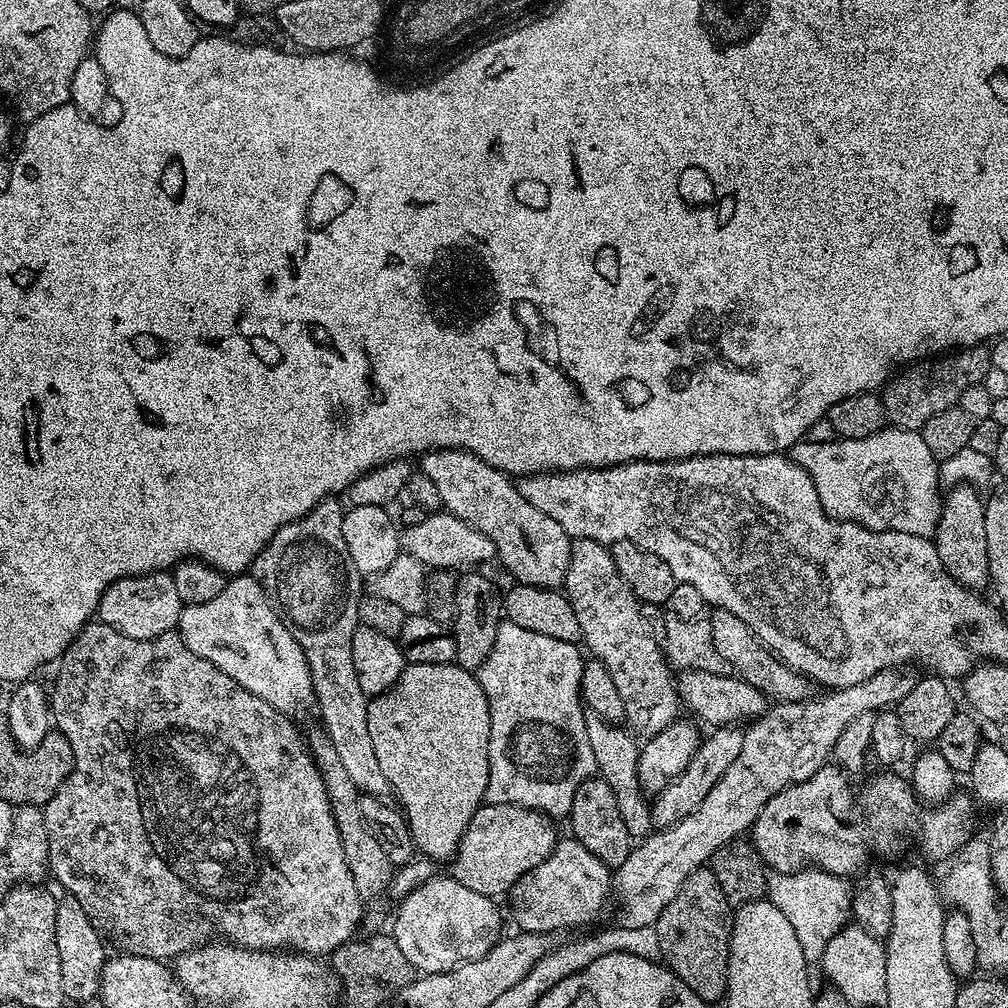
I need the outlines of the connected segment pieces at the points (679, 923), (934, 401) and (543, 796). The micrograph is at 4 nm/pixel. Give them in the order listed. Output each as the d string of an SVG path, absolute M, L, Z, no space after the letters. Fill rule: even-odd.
M705 866L694 870L694 874L682 882L682 890L674 894L674 899L666 905L666 910L662 910L654 925L663 963L710 1006L728 995L733 915L733 905L729 904L726 894L722 894L718 878L714 878L711 867Z
M973 346L936 354L931 358L915 361L897 371L882 389L884 415L897 428L923 429L934 414L959 405L962 390L983 384L992 372L992 354L987 347Z
M507 619L498 626L498 638L494 642L494 650L490 650L490 658L486 658L486 662L482 662L482 666L478 669L478 679L488 699L488 709L490 710L490 742L488 743L490 778L484 795L487 803L517 804L523 808L545 812L553 818L559 818L559 816L564 818L567 817L568 811L572 809L574 794L578 794L578 786L582 786L582 782L593 779L597 775L594 750L591 749L590 734L588 733L589 717L586 715L580 692L585 663L586 656L580 644L560 642L558 638L550 638L546 634L534 634L534 630L526 630Z

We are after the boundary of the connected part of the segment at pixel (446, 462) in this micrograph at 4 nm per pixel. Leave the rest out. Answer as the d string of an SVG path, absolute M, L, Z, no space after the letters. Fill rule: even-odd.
M433 448L419 457L419 471L424 472L427 477L438 486L438 494L441 495L443 511L448 512L451 516L457 516L462 522L466 522L470 526L474 526L482 534L486 534L486 538L490 538L490 542L494 542L496 554L499 563L504 563L508 567L509 572L516 576L514 577L521 584L533 584L539 588L555 588L559 589L566 578L566 570L570 566L570 554L572 553L573 537L566 534L566 530L562 530L562 526L558 526L558 522L554 522L554 518L550 518L547 514L542 514L542 510L537 510L535 506L530 506L530 502L526 502L526 498L522 498L519 487L510 479L508 473L499 472L494 466L490 466L486 462L482 462L482 458L478 458L474 454L470 454L461 448Z

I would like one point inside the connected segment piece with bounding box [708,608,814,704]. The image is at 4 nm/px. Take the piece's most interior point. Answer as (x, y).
(746, 657)

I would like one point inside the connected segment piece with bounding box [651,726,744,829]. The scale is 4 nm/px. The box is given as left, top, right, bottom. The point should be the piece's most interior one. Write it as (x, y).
(684, 795)

